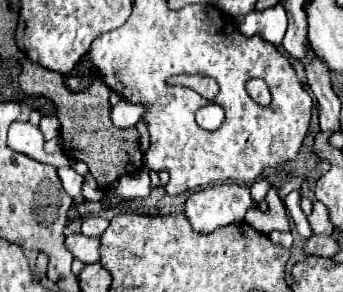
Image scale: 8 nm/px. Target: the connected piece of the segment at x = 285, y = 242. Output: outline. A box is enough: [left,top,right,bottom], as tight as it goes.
[269,232,293,250]

